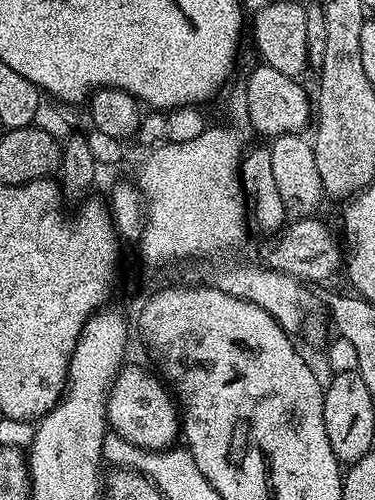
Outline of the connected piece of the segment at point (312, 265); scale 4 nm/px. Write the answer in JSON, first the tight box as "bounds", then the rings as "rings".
{"bounds":[259,215,342,283],"rings":[[[305,215],[299,219],[293,220],[284,226],[279,233],[268,235],[263,238],[264,242],[260,245],[259,264],[273,269],[274,271],[285,273],[290,277],[294,277],[300,283],[306,283],[308,280],[324,281],[327,277],[332,277],[336,272],[342,269],[342,245],[334,234],[328,230],[328,225],[324,221],[319,221],[316,215]]]}

